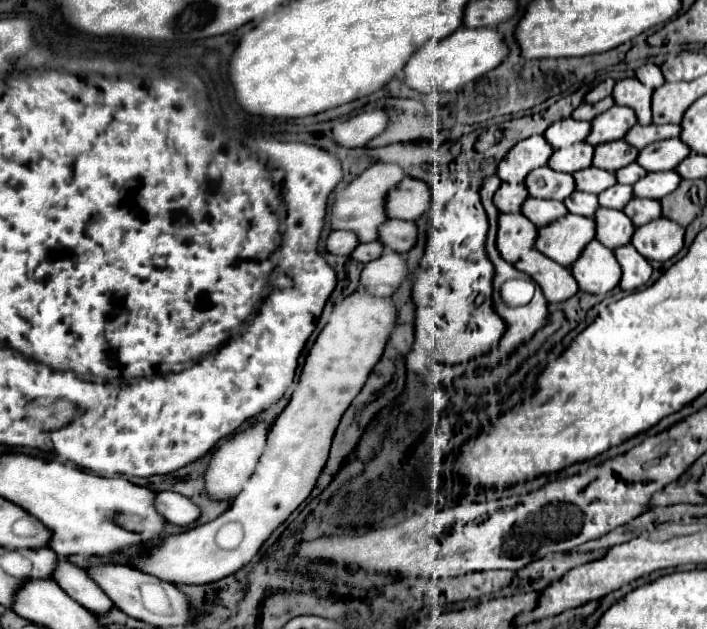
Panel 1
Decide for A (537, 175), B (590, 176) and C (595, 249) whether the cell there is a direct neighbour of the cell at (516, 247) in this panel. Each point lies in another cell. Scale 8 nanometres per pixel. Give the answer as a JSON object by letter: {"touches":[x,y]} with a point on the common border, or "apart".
{"A":"apart","B":"apart","C":"apart"}

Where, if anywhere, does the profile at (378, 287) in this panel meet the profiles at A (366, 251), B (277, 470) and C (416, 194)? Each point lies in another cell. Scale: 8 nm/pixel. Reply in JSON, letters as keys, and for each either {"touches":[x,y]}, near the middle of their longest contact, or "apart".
{"A":{"touches":[376,258]},"B":{"touches":[373,293]},"C":"apart"}

